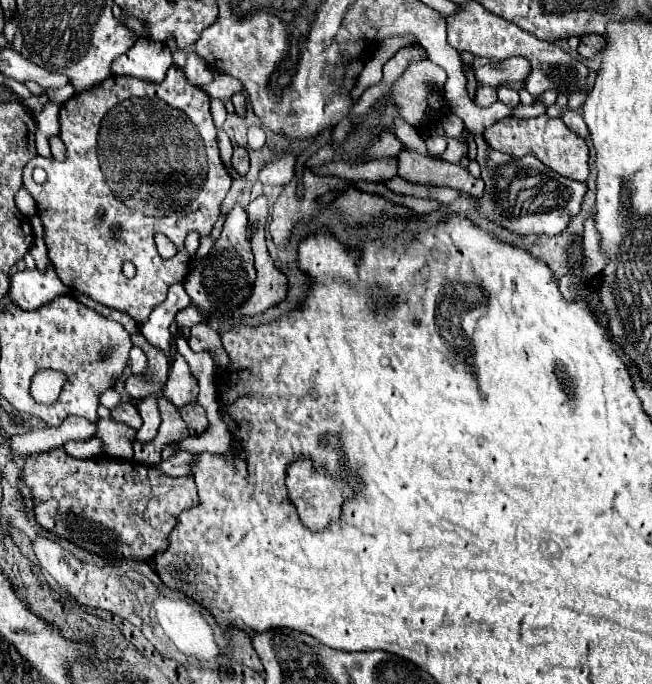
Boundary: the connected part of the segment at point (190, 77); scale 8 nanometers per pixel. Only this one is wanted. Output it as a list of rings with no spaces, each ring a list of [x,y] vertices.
[[[189,53],[189,57],[187,57],[187,65],[185,65],[183,73],[185,73],[187,81],[189,81],[191,85],[197,85],[197,87],[207,85],[207,83],[213,81],[211,67],[207,67],[207,63],[203,63],[201,59],[197,59],[195,53]]]

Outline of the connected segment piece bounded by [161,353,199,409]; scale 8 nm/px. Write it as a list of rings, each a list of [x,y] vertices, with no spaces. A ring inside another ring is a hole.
[[[177,353],[175,355],[175,365],[169,371],[169,379],[165,383],[165,387],[161,389],[161,395],[167,401],[173,401],[173,405],[177,409],[181,409],[187,403],[195,403],[197,401],[197,379],[189,373],[189,365],[187,361]]]

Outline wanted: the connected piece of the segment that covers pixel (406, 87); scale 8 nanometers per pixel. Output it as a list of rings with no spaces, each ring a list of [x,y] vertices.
[[[411,63],[401,79],[391,87],[391,99],[399,107],[403,119],[413,127],[423,127],[431,117],[429,95],[433,91],[443,91],[447,73],[443,67],[431,63]]]

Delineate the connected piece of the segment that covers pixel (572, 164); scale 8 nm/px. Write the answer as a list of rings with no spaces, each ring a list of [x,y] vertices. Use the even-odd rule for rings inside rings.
[[[547,115],[535,117],[535,119],[517,119],[517,117],[505,117],[497,121],[495,125],[487,127],[483,133],[483,139],[489,147],[499,149],[513,159],[521,159],[525,155],[535,155],[543,165],[551,167],[559,175],[573,179],[573,181],[587,181],[589,177],[589,147],[587,143],[573,133],[561,119],[551,119]]]

